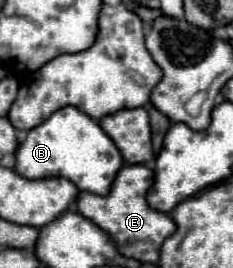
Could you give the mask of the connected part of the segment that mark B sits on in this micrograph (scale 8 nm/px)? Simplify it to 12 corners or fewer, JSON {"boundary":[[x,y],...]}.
{"boundary":[[62,107],[16,151],[22,177],[108,195],[124,159],[98,121]]}

